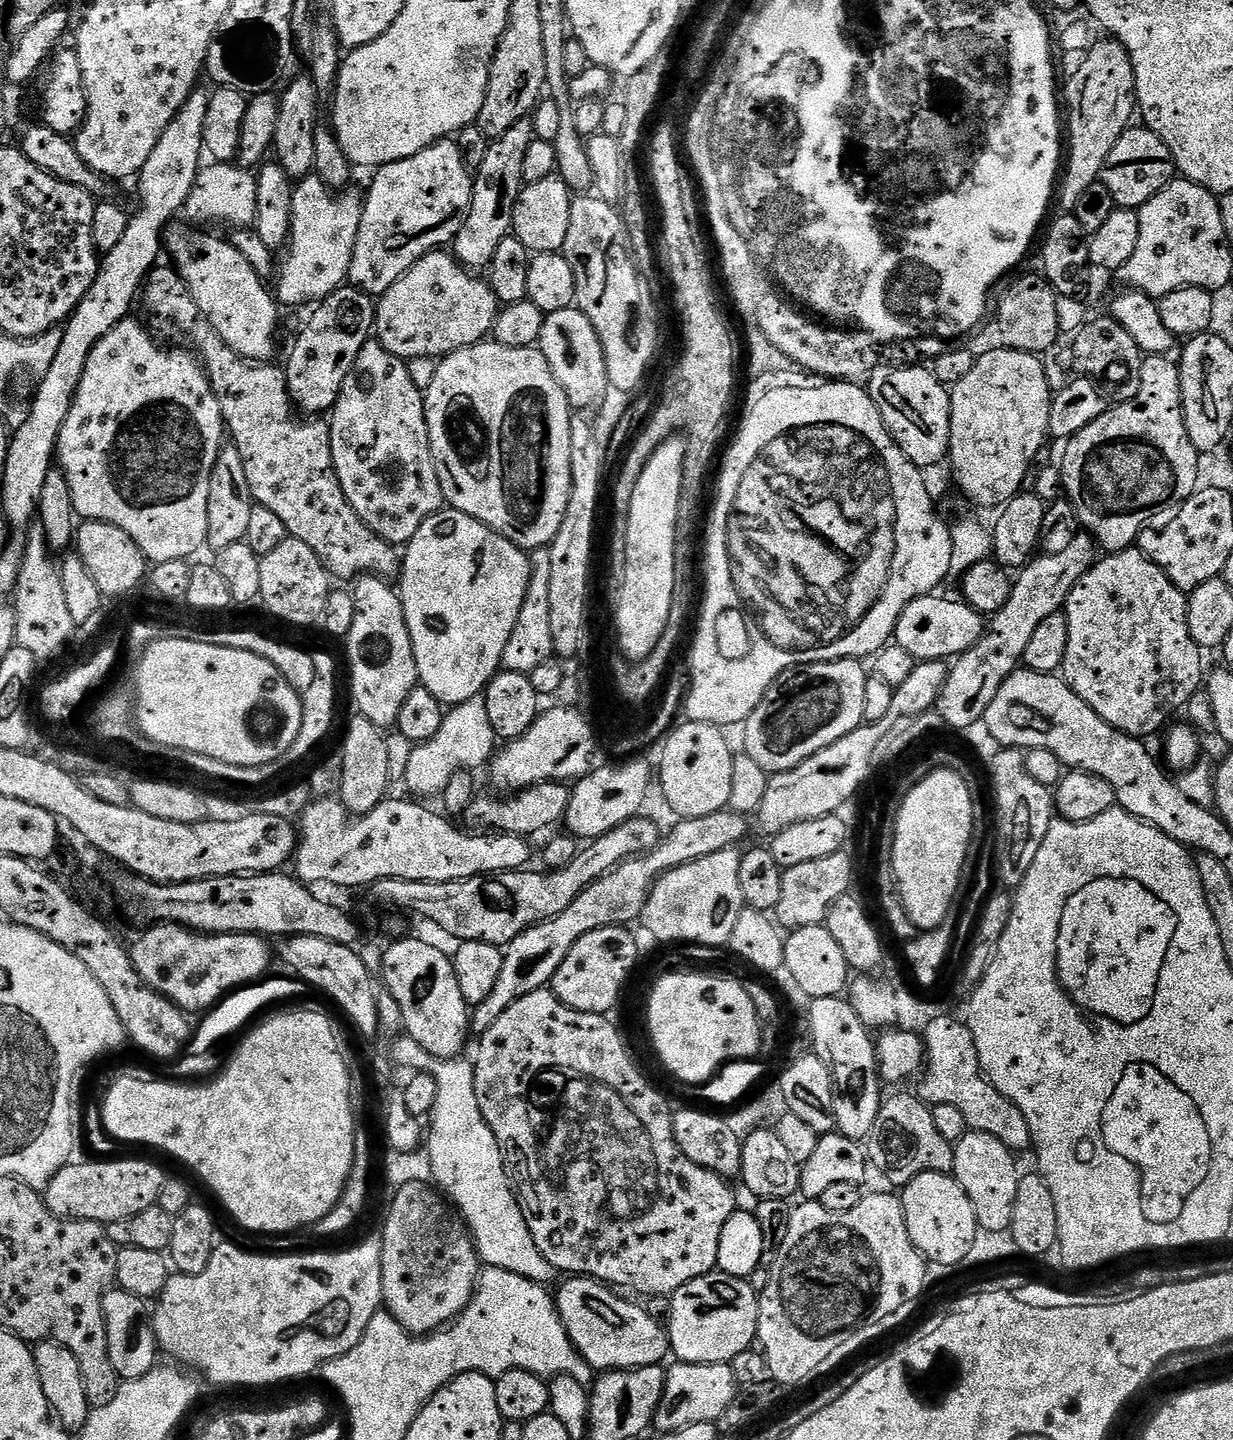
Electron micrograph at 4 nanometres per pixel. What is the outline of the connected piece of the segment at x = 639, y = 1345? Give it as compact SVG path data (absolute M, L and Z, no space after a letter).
M573 1275L565 1280L568 1281L554 1292L556 1309L570 1342L597 1373L616 1372L619 1368L649 1368L669 1355L667 1327L642 1305L623 1300L619 1291L586 1276Z

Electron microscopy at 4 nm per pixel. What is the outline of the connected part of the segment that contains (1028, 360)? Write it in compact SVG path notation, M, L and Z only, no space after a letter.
M997 346L989 352L980 352L976 358L974 370L970 370L970 374L966 374L966 378L962 378L962 382L951 385L950 395L952 398L952 413L950 414L950 442L948 443L947 459L952 460L952 476L956 479L958 487L964 491L964 496L968 500L973 500L976 504L981 504L984 508L999 509L1001 506L1014 499L1018 493L1025 487L1024 479L1033 471L1032 463L1036 460L1036 455L1044 448L1044 439L1049 439L1048 427L1050 426L1050 410L1054 395L1054 388L1048 385L1048 376L1044 373L1044 364L1039 355L1030 352L1019 352L1013 348L1005 348Z

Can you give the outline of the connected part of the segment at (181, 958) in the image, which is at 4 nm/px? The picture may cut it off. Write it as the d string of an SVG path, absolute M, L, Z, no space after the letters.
M160 922L147 927L146 931L133 945L129 956L136 973L143 978L149 988L164 997L170 998L184 1011L194 1014L198 1010L208 1010L215 1007L229 992L239 987L261 979L267 972L274 952L270 950L271 944L265 937L250 932L235 932L230 935L216 933L197 933L183 925Z

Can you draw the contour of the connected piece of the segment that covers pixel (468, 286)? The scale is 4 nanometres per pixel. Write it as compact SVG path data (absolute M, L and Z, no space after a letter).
M444 250L428 252L421 260L414 262L390 290L379 297L376 305L376 322L374 325L375 339L390 354L394 354L405 362L414 358L443 358L452 352L469 348L481 343L491 333L496 314L498 301L494 290L489 286L487 279L478 277L465 268L455 256Z

